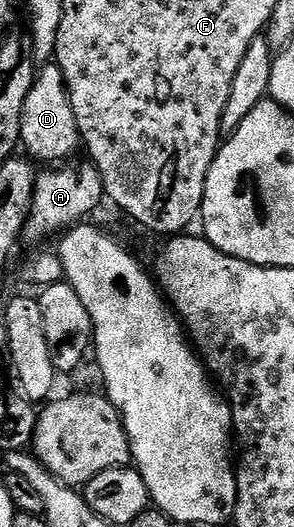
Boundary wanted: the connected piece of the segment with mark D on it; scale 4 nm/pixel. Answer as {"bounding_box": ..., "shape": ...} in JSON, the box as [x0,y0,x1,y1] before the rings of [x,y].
{"bounding_box":[20,63,81,163],"shape":[[[48,63],[41,72],[37,72],[30,95],[23,105],[22,131],[20,142],[33,160],[48,161],[44,163],[58,163],[69,160],[78,149],[81,148],[80,132],[77,120],[74,119],[74,111],[69,101],[67,85],[61,73],[60,66]]]}

